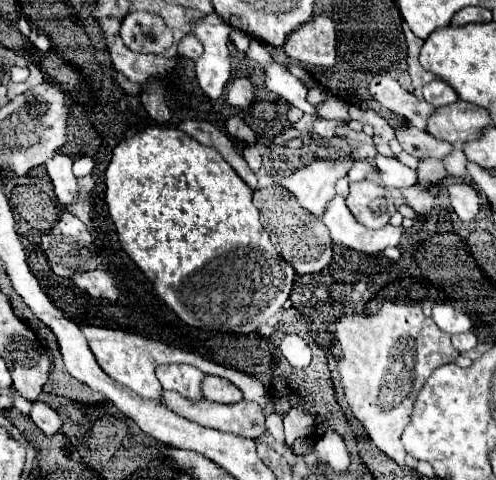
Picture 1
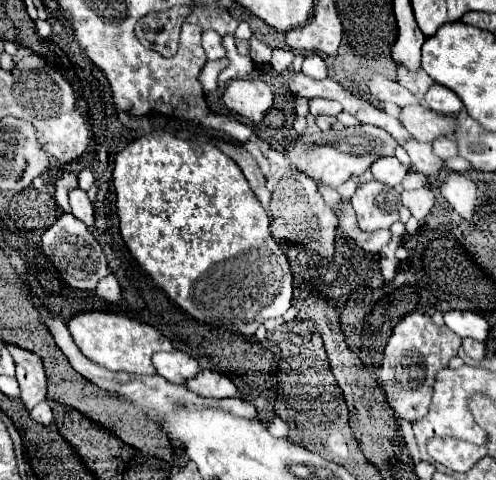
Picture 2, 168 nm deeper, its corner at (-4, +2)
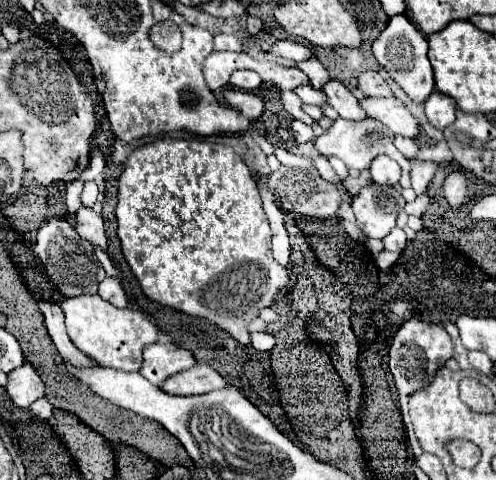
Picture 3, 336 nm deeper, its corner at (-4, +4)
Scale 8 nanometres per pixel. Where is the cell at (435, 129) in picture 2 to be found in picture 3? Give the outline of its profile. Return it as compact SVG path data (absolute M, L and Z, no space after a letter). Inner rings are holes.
M365 98L359 102L369 118L385 124L393 134L415 138L419 134L419 124L411 112L401 104L401 100L389 98Z

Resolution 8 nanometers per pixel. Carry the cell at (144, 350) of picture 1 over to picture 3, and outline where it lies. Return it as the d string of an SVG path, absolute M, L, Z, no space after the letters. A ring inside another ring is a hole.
M83 294L65 298L61 302L65 312L65 326L71 342L97 364L137 372L143 362L143 346L157 342L157 328L145 318L143 312L133 308L115 308L101 300L99 294Z

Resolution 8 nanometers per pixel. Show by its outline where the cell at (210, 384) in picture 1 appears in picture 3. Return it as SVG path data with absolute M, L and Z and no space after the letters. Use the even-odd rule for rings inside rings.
M195 364L193 368L179 372L175 376L169 376L159 384L159 388L167 394L175 396L187 396L187 394L205 394L211 390L219 390L227 386L227 382L209 366Z

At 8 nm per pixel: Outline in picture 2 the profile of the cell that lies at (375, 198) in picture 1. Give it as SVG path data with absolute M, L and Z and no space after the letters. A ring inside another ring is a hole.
M375 180L359 184L351 202L357 212L361 230L373 232L381 228L391 228L391 224L399 220L397 192L387 184L379 184Z

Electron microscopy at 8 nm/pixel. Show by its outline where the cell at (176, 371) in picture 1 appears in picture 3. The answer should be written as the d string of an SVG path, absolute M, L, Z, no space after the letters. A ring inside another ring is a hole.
M157 342L157 344L147 344L143 348L143 364L139 372L151 384L157 386L167 376L189 370L191 366L195 366L195 360L189 350L183 350L171 342Z

